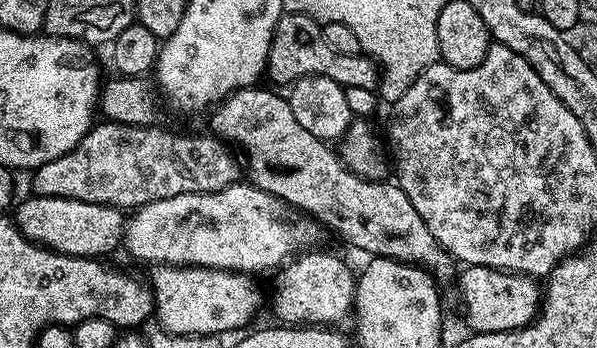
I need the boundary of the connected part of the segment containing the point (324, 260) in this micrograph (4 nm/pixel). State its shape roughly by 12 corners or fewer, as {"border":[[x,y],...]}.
{"border":[[332,253],[283,266],[277,322],[332,327],[351,314],[357,274]]}

